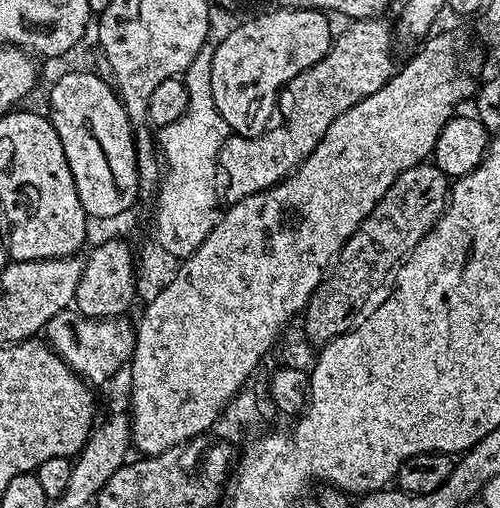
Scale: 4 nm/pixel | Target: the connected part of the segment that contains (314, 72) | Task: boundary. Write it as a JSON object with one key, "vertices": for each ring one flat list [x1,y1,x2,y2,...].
{"vertices":[[361,18,347,23,348,27,344,31,335,35,332,46,310,68,306,68,294,80,290,80,284,85,283,90,278,95,278,114,284,117,281,126,273,125,264,131,263,134,253,138,242,138,230,136,222,144,220,155,216,161,216,172,218,175,218,194,221,199,225,198,225,203,231,204,241,202,246,196,254,196,263,190,269,190,272,186,278,185,284,178,289,178,294,171,302,165,318,148,322,136,326,136,326,128,346,112,346,108,354,108,358,100,366,100,378,88,382,88,394,73,392,66,392,40,394,41,394,30,380,18]]}

